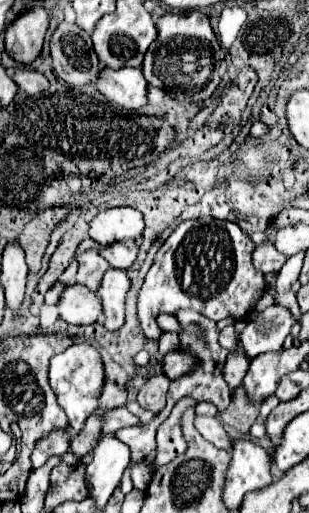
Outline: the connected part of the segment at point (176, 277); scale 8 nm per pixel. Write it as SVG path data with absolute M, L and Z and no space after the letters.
M198 218L198 220L188 220L182 222L170 238L162 244L162 248L156 252L154 264L146 274L146 280L140 288L138 294L138 316L142 330L146 338L150 340L160 340L162 328L158 326L158 316L164 314L176 314L178 310L196 310L210 320L218 322L222 318L244 318L252 310L252 300L258 300L262 292L266 290L266 278L264 274L254 266L252 262L252 252L256 244L250 240L250 236L234 222L230 220L218 220L218 218Z

